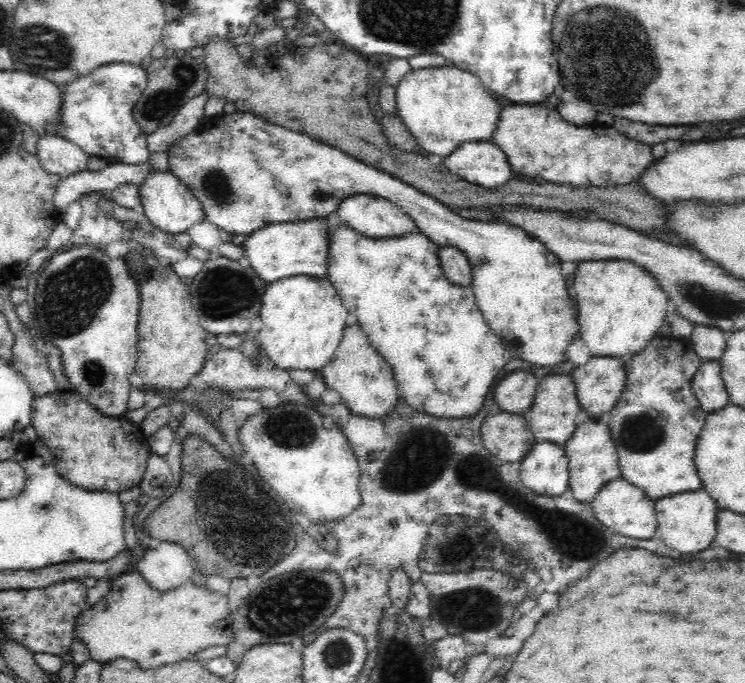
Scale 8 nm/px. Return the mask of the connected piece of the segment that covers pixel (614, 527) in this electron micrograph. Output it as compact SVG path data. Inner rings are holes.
M617 478L609 482L594 497L590 504L594 516L612 532L628 538L640 538L640 540L650 540L656 532L657 514L655 501L648 498L643 490L630 484L627 480Z

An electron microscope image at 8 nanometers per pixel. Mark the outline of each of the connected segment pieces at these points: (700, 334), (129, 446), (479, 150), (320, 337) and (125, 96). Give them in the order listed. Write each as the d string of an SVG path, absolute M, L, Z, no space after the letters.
M695 325L691 344L697 356L703 361L719 360L728 344L729 333L716 327Z
M58 389L51 394L36 397L34 403L32 404L32 413L31 413L31 426L37 432L37 438L39 442L43 446L46 446L48 452L55 457L56 468L58 468L57 472L62 476L62 478L66 479L68 482L74 483L76 486L81 487L84 490L88 491L106 491L113 493L124 492L124 490L128 490L129 488L134 488L134 486L138 486L141 483L141 480L144 477L145 469L146 469L146 460L148 456L150 456L151 448L144 437L144 433L139 425L136 423L132 423L129 420L124 420L120 418L110 418L102 415L101 412L94 409L88 402L81 400L74 392L72 391L59 391Z
M491 140L461 144L444 159L442 166L456 176L484 188L502 186L516 176L512 174L505 152Z
M298 275L265 288L260 316L260 348L281 370L321 371L341 344L348 311L326 277Z
M112 63L99 66L85 77L77 78L63 88L60 137L73 142L88 154L104 158L116 157L118 162L137 165L148 162L151 152L146 141L147 135L134 120L133 110L148 84L148 75L141 65Z

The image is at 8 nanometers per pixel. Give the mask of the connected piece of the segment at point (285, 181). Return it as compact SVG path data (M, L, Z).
M237 110L233 113L224 114L215 119L202 118L202 123L198 127L198 130L194 130L194 132L188 134L186 138L176 141L167 150L169 159L168 170L180 178L183 183L186 183L186 186L193 192L193 195L202 203L206 220L213 222L216 226L219 226L221 230L226 230L226 232L230 232L230 234L246 236L269 224L326 218L338 208L338 205L344 198L352 196L353 194L370 194L371 196L385 198L386 200L393 202L396 206L400 206L407 215L410 215L410 218L416 223L418 231L428 236L432 242L437 243L439 247L457 248L466 255L466 258L469 258L470 264L473 266L473 281L471 287L473 288L477 305L479 306L485 321L489 324L490 329L498 336L498 341L505 349L506 360L510 361L510 358L522 360L536 368L550 368L558 366L558 364L568 363L567 350L570 348L570 344L574 342L574 339L578 338L581 333L580 320L578 319L578 304L576 303L576 300L570 297L566 284L566 277L562 273L560 260L553 252L548 250L548 247L545 244L542 244L542 242L532 234L527 234L523 228L507 225L502 222L476 221L474 219L461 217L457 212L452 211L452 208L449 209L430 195L382 172L381 169L367 165L365 162L360 162L358 159L352 158L340 149L324 145L322 142L309 138L304 134L287 130L287 128L276 126L276 124L268 124L268 122L264 122L262 118L257 117L252 112L238 112Z

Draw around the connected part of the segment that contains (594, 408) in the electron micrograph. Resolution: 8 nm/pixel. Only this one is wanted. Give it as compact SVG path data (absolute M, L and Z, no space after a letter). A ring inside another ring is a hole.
M590 358L570 372L581 410L592 420L603 420L620 399L626 371L618 358Z

